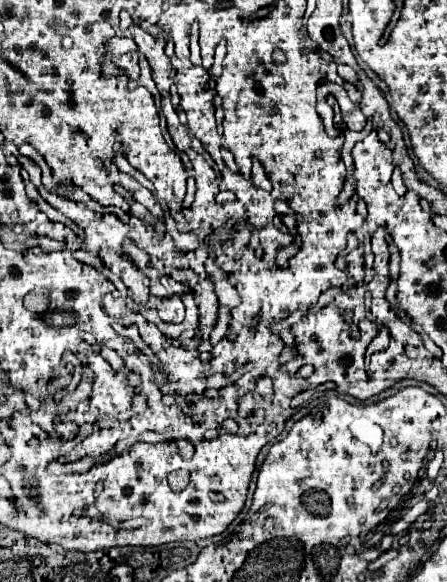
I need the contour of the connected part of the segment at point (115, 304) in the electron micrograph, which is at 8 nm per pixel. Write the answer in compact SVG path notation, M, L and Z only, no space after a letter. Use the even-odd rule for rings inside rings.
M106 294L103 299L103 308L109 315L120 318L125 314L125 296L114 299L111 294Z

